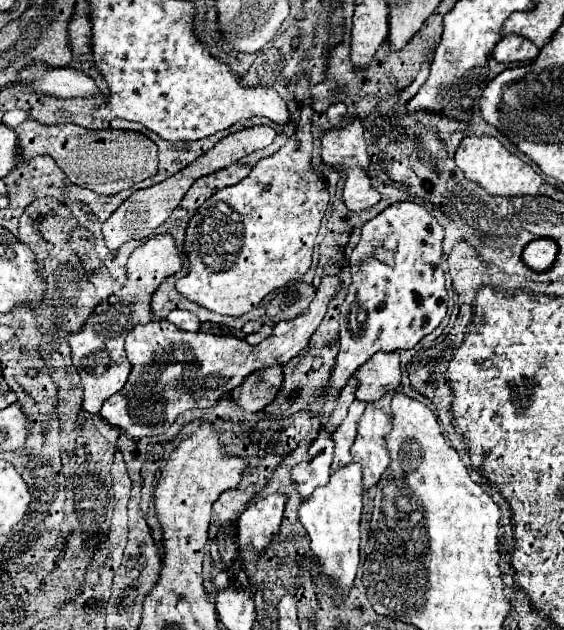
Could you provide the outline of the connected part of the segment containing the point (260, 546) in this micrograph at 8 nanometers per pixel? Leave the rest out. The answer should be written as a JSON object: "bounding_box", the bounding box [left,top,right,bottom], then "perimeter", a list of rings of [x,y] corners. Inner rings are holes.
{"bounding_box":[236,494,286,552],"perimeter":[[[270,494],[240,514],[236,524],[240,548],[250,546],[256,552],[264,552],[270,546],[272,538],[280,532],[286,498],[284,494]]]}

